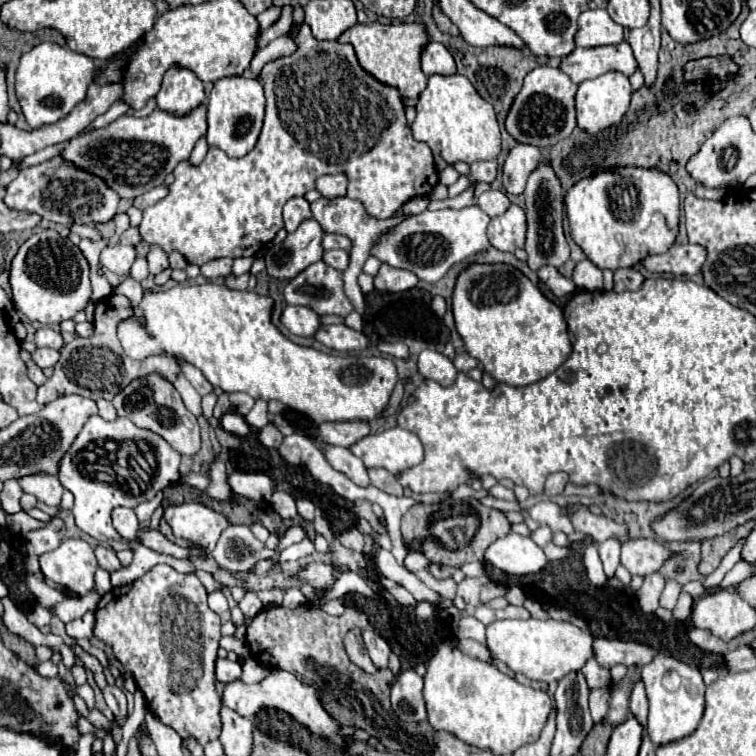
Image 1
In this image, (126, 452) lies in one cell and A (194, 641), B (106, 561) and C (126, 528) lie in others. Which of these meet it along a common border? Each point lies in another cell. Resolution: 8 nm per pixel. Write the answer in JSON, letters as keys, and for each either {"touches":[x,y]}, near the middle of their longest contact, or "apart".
{"A":{"touches":[152,567]},"B":{"touches":[108,546]},"C":{"touches":[114,526]}}

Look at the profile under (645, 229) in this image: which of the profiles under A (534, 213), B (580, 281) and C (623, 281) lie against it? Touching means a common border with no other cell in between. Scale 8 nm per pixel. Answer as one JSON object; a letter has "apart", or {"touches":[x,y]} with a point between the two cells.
{"A":{"touches":[563,204]},"B":{"touches":[594,263]},"C":{"touches":[624,267]}}

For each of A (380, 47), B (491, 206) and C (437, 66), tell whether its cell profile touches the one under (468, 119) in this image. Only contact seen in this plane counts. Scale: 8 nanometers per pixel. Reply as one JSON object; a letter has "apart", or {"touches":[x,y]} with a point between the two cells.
{"A":{"touches":[424,88]},"B":"apart","C":{"touches":[441,74]}}

